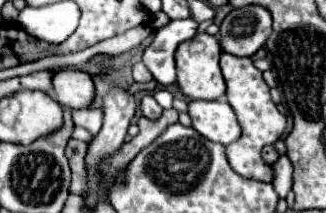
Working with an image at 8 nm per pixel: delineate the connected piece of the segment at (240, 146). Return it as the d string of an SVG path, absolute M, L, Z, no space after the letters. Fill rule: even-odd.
M221 53L221 71L223 71L223 79L227 83L227 91L225 91L227 103L233 107L237 121L241 125L239 139L225 147L229 165L233 167L235 173L239 173L245 179L271 183L273 169L271 169L271 165L267 165L263 161L261 149L269 143L275 143L283 135L283 131L287 127L287 119L279 113L277 105L271 99L269 85L263 81L263 73L253 65L251 59L241 59L241 57L235 57L229 53Z

